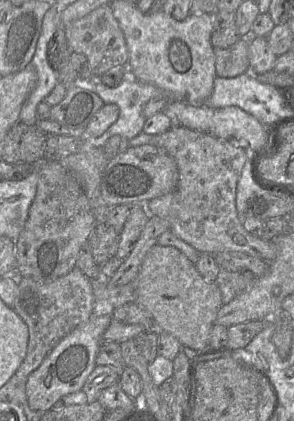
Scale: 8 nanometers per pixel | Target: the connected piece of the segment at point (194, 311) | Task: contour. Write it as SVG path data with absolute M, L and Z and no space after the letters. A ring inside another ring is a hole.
M154 245L139 269L134 287L135 302L150 313L155 328L177 338L182 347L202 352L209 346L211 330L223 305L221 291L215 283L205 281L181 251Z

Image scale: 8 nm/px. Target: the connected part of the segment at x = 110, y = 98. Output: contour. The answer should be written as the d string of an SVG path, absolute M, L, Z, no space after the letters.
M128 75L116 87L108 87L98 80L94 92L104 104L115 104L119 109L117 120L102 134L96 142L102 145L109 137L119 135L130 140L143 131L146 117L143 108L154 98L165 96L159 88L141 82Z

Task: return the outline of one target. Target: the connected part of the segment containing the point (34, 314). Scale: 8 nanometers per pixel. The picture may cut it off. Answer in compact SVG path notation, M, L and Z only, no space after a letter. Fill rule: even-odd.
M77 266L53 281L36 281L17 277L17 296L13 309L29 330L27 354L15 376L27 382L28 376L43 362L50 351L72 330L86 323L94 313L92 282Z

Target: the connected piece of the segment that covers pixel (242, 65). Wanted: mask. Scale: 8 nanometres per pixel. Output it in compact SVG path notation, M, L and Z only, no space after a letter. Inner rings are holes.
M240 37L228 48L214 48L216 75L232 78L250 72L249 38Z

